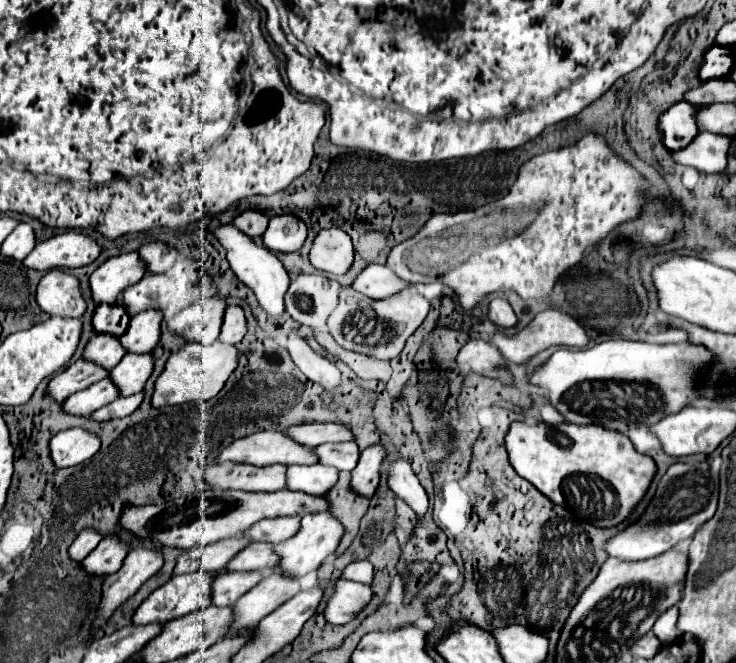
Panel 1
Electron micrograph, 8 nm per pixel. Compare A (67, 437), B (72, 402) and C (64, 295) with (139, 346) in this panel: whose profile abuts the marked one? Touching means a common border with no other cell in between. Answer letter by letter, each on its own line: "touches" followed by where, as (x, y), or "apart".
A: apart
B: apart
C: apart

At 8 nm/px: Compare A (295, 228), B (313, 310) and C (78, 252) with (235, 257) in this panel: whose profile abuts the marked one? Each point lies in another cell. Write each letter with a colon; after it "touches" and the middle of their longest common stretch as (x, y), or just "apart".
A: touches (268, 249)
B: touches (284, 299)
C: apart

